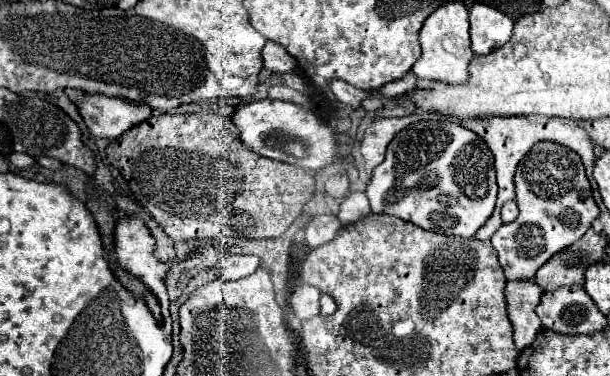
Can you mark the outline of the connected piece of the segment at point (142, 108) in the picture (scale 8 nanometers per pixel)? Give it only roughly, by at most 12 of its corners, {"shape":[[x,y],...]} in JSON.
{"shape":[[85,95],[79,113],[95,137],[119,139],[151,117],[145,103]]}

